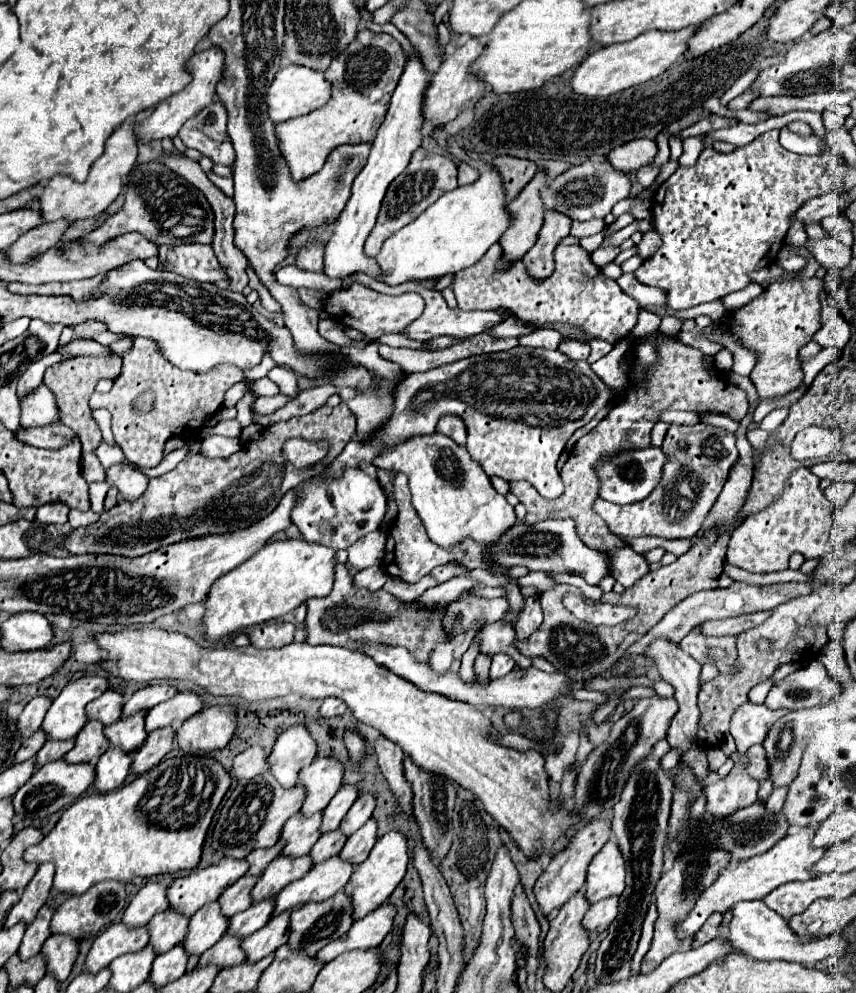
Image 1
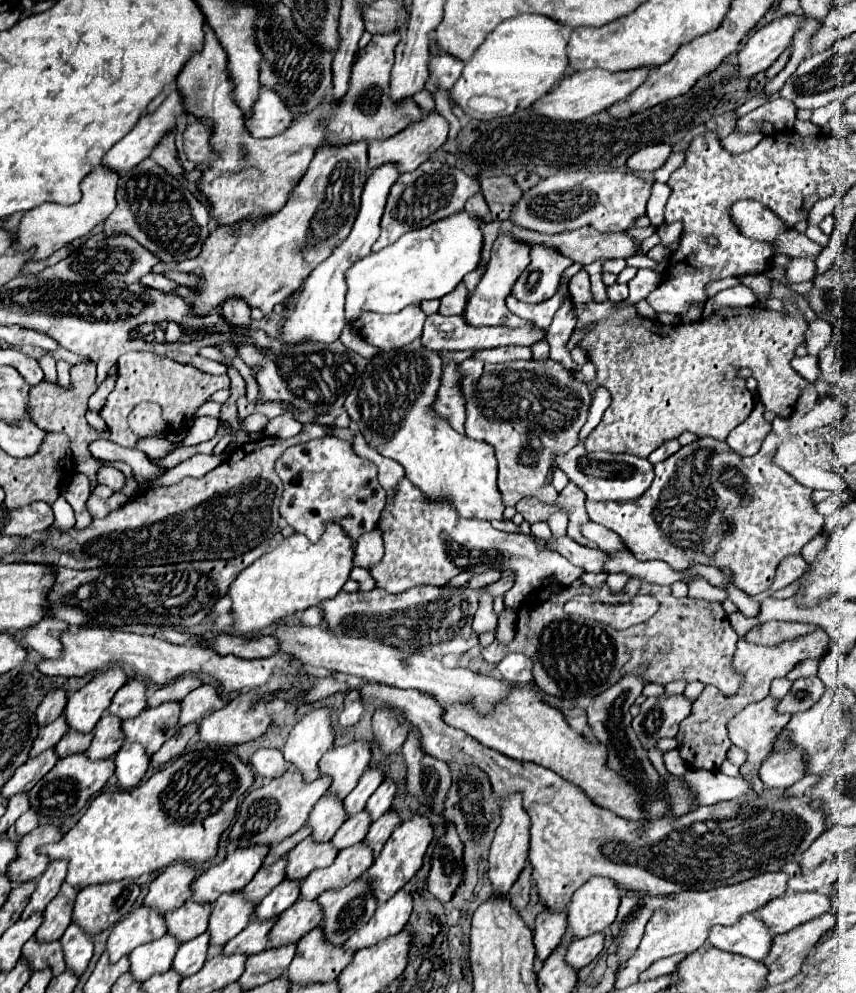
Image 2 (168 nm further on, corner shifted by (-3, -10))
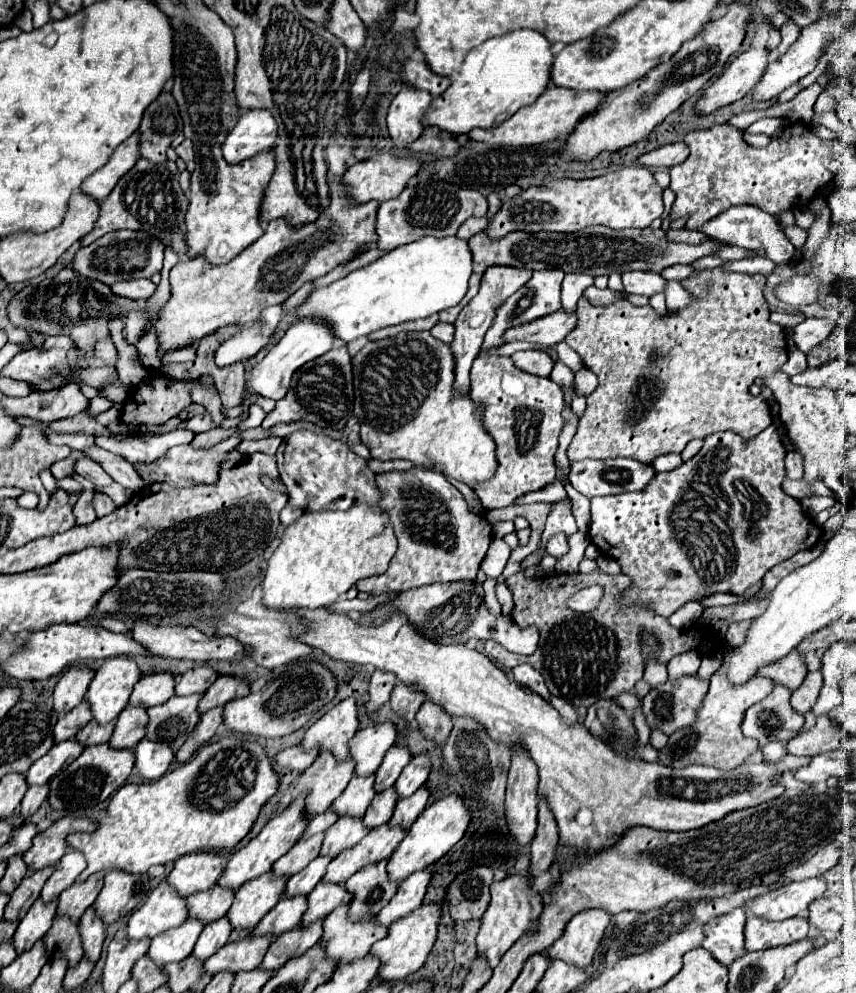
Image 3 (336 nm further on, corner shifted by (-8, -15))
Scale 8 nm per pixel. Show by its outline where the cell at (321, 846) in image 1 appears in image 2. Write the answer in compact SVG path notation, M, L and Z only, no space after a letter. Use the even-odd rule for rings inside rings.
M366 810L350 816L342 826L340 830L334 834L332 838L332 844L342 850L342 848L348 848L348 846L354 846L356 842L362 842L364 836L368 834L368 828L372 824L372 818Z

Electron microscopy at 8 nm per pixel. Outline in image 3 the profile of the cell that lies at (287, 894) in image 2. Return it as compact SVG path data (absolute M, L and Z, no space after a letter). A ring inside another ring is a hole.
M317 857L317 859L313 859L303 871L299 871L297 875L293 875L293 877L287 881L283 897L285 897L285 899L291 899L291 897L295 897L295 895L309 895L309 893L315 889L315 885L321 881L321 877L325 875L325 869L327 869L327 863L329 863L329 861L331 861L331 859L327 859L327 857Z

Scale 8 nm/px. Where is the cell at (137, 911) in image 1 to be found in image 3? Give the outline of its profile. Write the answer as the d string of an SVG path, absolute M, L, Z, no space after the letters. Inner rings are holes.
M193 853L175 861L173 871L167 877L167 883L175 893L187 899L193 893L207 891L213 887L223 873L227 859L215 853Z

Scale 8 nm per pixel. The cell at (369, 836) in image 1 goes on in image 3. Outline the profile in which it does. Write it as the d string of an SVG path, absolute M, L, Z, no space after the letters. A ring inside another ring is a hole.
M421 787L419 791L415 791L415 795L399 801L395 805L395 811L393 811L393 817L389 821L391 827L401 827L405 833L409 831L409 827L413 825L413 821L419 817L419 813L425 809L427 805L427 799L429 799L429 791L425 787Z

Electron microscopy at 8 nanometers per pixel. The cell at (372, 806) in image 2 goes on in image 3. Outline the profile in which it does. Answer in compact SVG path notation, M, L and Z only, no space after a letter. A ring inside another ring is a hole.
M415 755L409 761L409 765L401 771L399 779L393 785L397 799L405 799L405 797L413 795L425 783L425 779L429 775L429 767L431 767L431 763L429 763L427 755Z

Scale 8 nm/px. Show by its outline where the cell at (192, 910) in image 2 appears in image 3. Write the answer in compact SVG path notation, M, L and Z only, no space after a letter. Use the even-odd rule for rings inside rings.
M219 885L203 891L203 893L195 893L187 899L187 911L189 917L199 919L201 923L213 923L215 919L225 917L225 913L229 911L233 901L233 891L231 889L223 889Z

